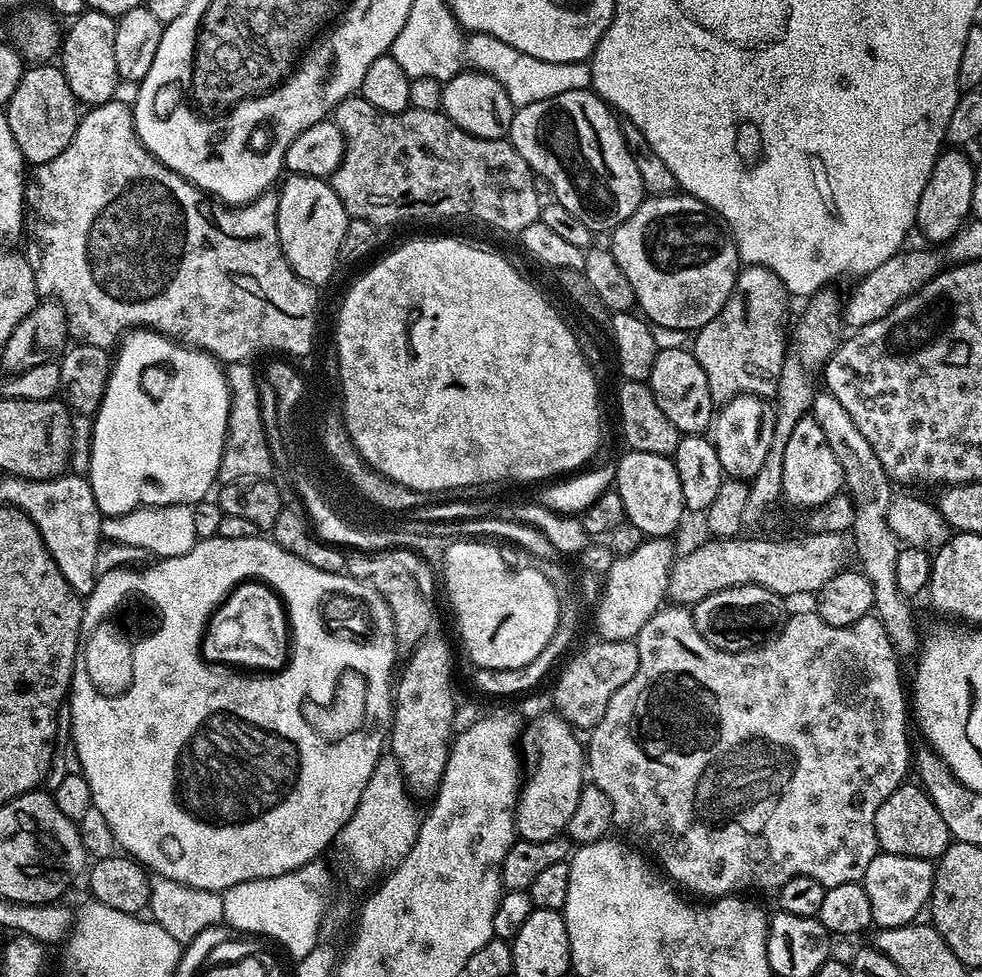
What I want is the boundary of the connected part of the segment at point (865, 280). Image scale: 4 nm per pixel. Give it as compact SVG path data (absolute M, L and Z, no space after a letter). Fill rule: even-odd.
M932 246L924 247L928 248L916 248L913 252L908 252L909 250L896 252L890 258L886 258L882 266L863 273L859 277L860 285L849 300L847 297L846 305L842 310L845 323L847 327L848 324L850 326L849 329L855 330L870 322L878 322L886 318L886 314L894 311L903 300L910 298L918 290L922 290L922 286L926 286L938 273L944 271L946 261L940 250Z

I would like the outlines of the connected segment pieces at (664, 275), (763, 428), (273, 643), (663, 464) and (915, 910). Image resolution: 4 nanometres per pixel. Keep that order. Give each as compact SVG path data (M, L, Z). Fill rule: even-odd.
M687 194L645 199L634 215L612 229L610 239L618 266L634 286L639 311L651 323L662 326L685 330L706 326L730 298L742 267L725 220Z
M735 396L715 409L710 439L722 462L725 477L751 481L764 468L766 450L774 438L776 413L773 405L763 396Z
M263 582L237 584L228 593L228 599L212 613L202 641L205 660L221 666L239 666L244 670L275 669L276 660L283 661L289 652L290 621L285 605Z
M625 451L620 461L615 461L616 479L614 491L622 498L622 506L627 523L633 524L648 538L668 538L671 532L680 524L680 519L686 516L684 499L682 498L682 482L678 482L678 470L669 457L645 452Z
M877 851L876 856L866 866L862 885L870 900L872 924L877 929L901 928L913 923L920 911L929 907L932 898L932 883L936 870L931 859L922 857L904 857L902 854L890 854Z

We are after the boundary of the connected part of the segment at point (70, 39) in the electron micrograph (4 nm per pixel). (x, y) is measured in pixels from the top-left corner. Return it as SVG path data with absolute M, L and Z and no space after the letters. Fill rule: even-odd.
M84 10L69 24L72 25L63 33L62 47L58 53L59 67L64 69L66 82L70 82L70 90L81 105L104 104L117 95L116 87L122 84L118 61L114 56L116 20L101 12Z

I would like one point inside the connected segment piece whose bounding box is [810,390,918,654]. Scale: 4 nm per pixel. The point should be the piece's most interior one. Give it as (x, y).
(867, 484)

